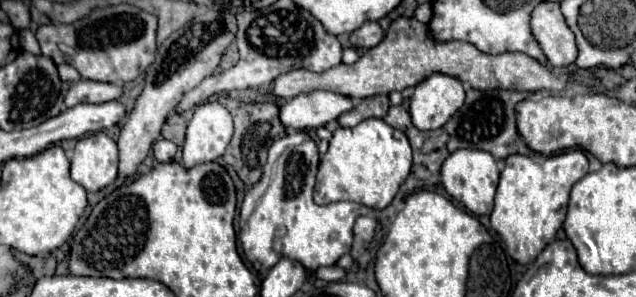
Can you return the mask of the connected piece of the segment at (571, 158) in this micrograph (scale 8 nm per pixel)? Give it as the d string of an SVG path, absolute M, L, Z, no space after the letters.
M581 150L561 152L537 164L529 156L513 154L505 160L501 180L497 184L491 226L507 246L509 256L519 264L531 264L541 250L555 240L567 214L569 192L589 172L587 156Z

